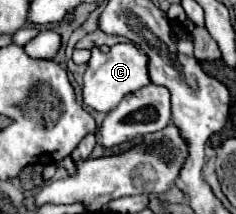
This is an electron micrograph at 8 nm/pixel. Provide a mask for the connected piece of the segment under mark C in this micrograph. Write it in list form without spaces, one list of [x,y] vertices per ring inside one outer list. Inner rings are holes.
[[[131,41],[117,43],[111,47],[107,55],[99,53],[98,47],[91,49],[91,61],[87,63],[87,71],[83,75],[83,101],[93,107],[95,111],[109,113],[119,105],[119,101],[145,85],[151,83],[149,79],[149,57]]]

